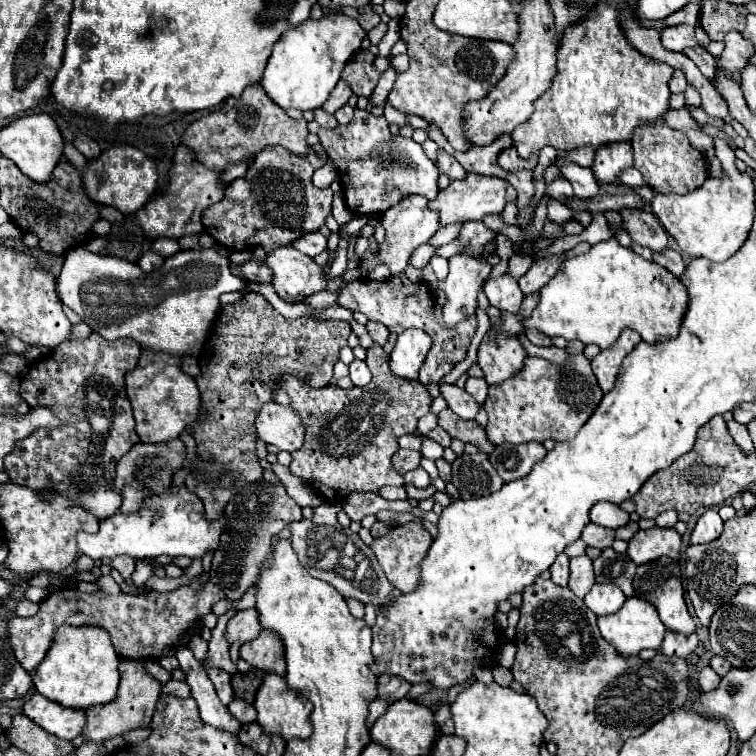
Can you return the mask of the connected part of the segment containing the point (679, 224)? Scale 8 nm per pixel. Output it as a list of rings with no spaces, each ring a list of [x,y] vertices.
[[[718,136],[714,138],[714,148],[722,168],[726,168],[724,178],[708,178],[700,188],[688,194],[656,194],[650,202],[650,210],[678,242],[682,252],[704,256],[712,262],[724,262],[736,254],[748,238],[754,220],[754,184],[748,174],[740,174],[736,170],[734,150]]]

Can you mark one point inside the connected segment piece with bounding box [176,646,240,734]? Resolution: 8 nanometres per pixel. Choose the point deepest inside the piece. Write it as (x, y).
(215, 714)

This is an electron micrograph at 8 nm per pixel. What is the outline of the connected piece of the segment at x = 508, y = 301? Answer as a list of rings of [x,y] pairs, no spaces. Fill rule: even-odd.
[[[508,272],[498,278],[488,278],[482,290],[494,308],[506,310],[506,312],[516,312],[524,298],[518,288],[518,280]]]

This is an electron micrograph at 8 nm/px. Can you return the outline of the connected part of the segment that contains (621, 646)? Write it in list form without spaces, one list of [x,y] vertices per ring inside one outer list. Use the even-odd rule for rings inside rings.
[[[632,596],[624,602],[624,606],[620,608],[620,612],[616,614],[610,614],[610,616],[600,616],[598,618],[598,628],[600,628],[600,634],[606,642],[610,642],[616,652],[620,656],[638,656],[640,650],[646,650],[646,648],[654,648],[658,650],[660,644],[662,644],[662,638],[664,638],[664,632],[666,632],[666,626],[660,622],[658,618],[658,612],[656,608],[652,608],[652,604]]]

